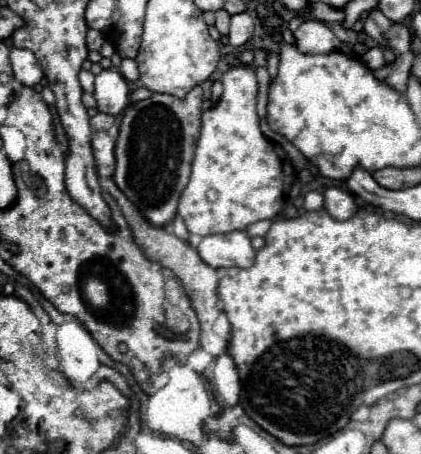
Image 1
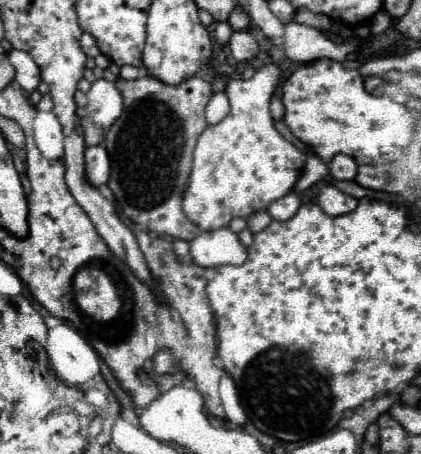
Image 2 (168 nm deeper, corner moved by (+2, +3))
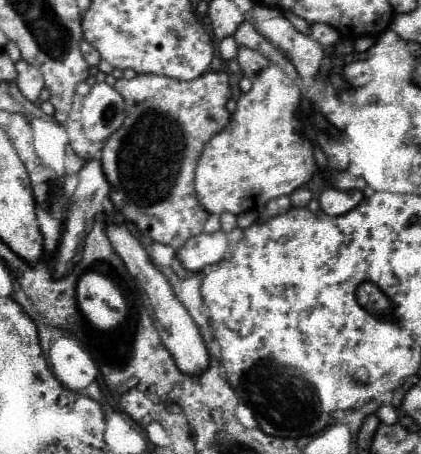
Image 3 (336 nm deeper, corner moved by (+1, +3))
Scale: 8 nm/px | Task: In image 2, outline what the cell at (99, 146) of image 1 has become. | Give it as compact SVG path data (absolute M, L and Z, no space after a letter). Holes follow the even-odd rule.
M102 145L88 147L86 149L86 177L88 181L98 187L108 181L110 175L110 163L108 163L108 153Z

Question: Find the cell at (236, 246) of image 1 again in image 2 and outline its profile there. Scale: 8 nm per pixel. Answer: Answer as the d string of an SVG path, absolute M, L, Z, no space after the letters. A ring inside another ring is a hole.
M228 227L200 233L194 241L190 241L190 255L192 261L200 267L240 265L244 259L248 259L246 247Z

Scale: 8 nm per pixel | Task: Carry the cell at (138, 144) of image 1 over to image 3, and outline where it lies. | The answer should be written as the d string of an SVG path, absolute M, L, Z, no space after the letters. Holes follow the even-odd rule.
M207 71L193 81L177 81L163 75L137 75L133 79L117 79L113 87L125 99L127 109L123 127L105 141L101 151L101 165L105 179L109 179L111 185L111 199L115 201L113 205L119 205L117 211L133 221L141 233L147 233L157 243L179 249L189 237L203 231L203 225L209 217L209 213L197 201L193 179L205 143L223 131L231 119L231 113L227 111L227 101L231 99L229 75L225 71Z

